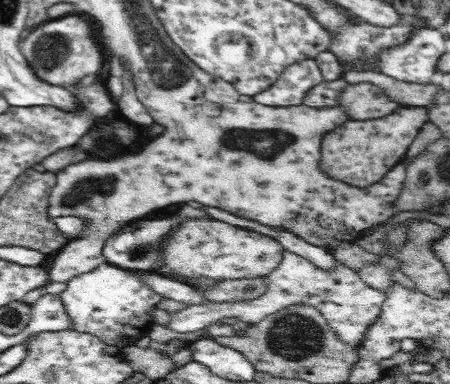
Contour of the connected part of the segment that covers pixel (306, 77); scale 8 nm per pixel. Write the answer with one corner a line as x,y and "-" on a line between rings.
300,60
285,67
278,81
258,94
256,99
270,107
294,107
304,103
308,91
322,81
316,60

